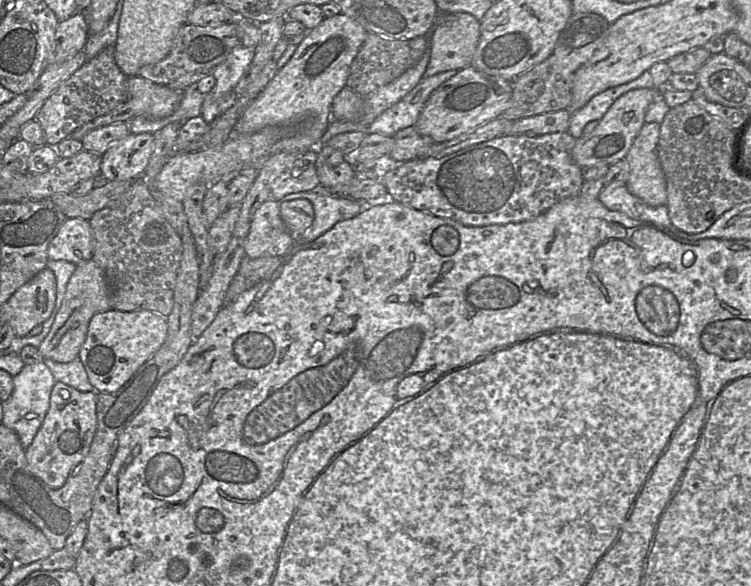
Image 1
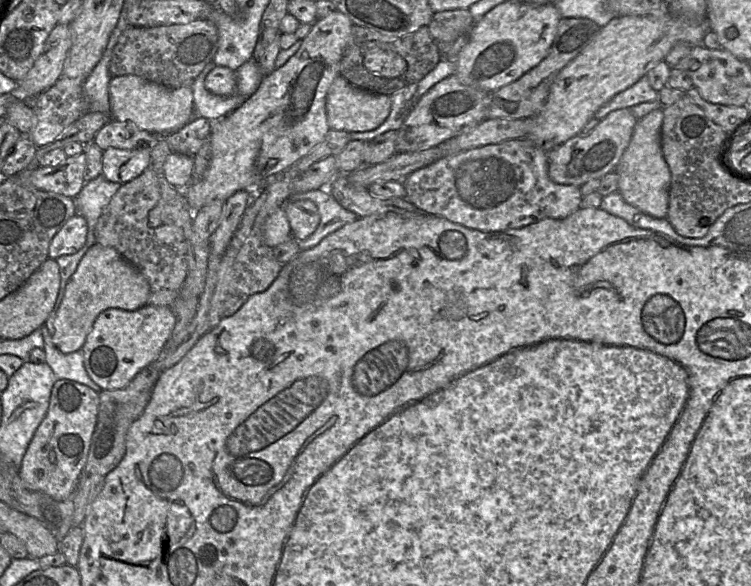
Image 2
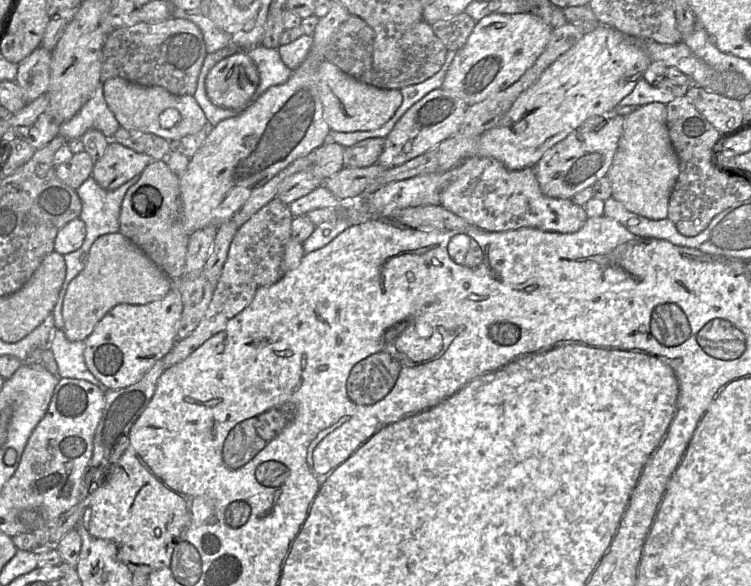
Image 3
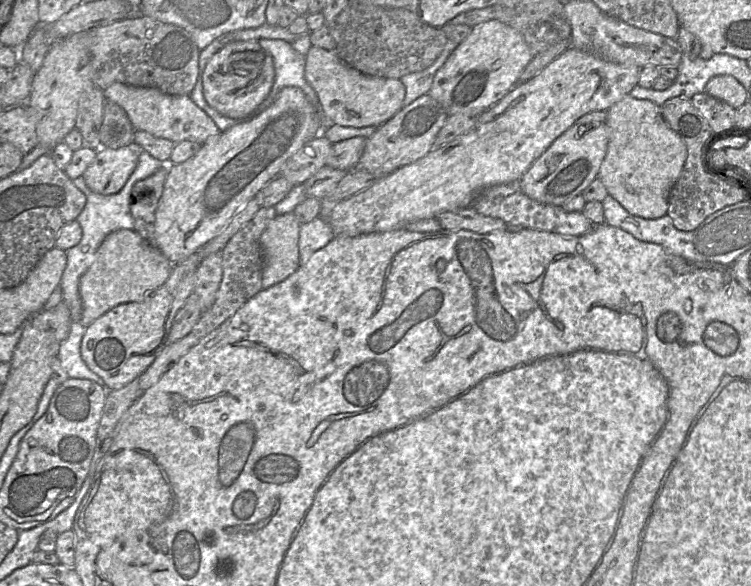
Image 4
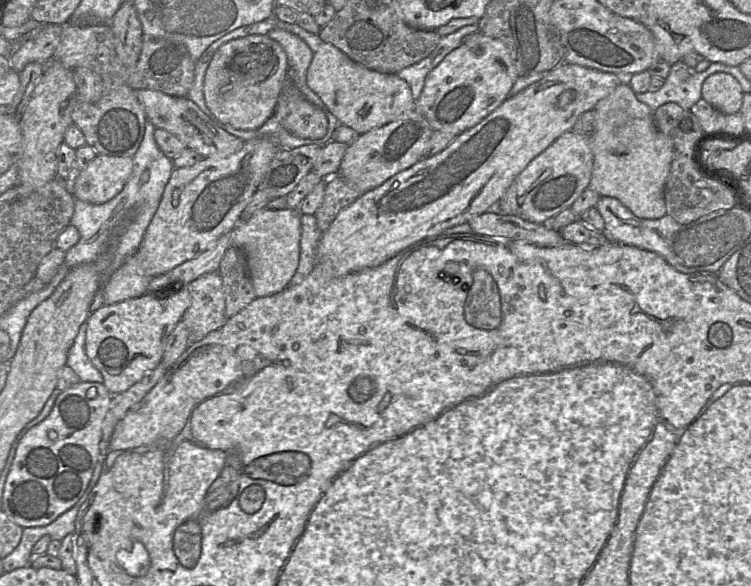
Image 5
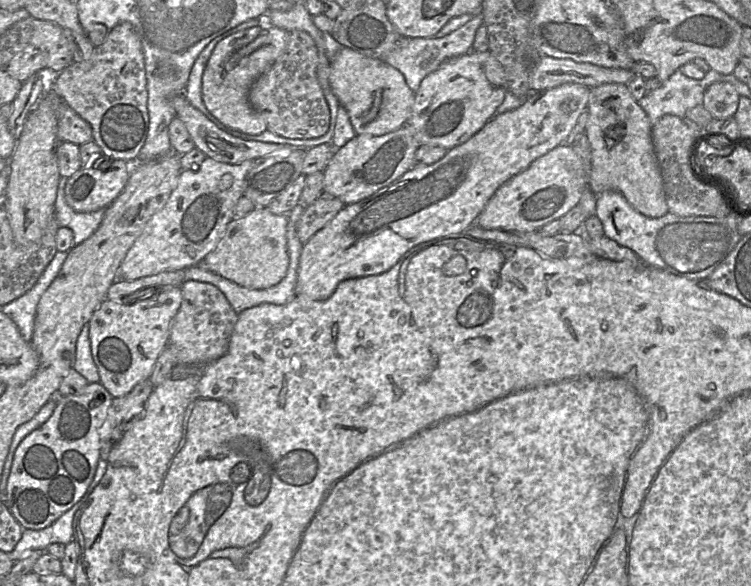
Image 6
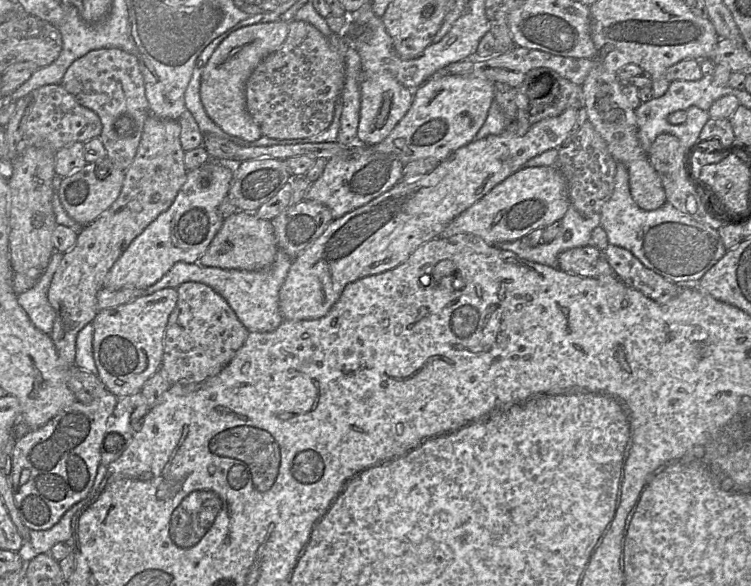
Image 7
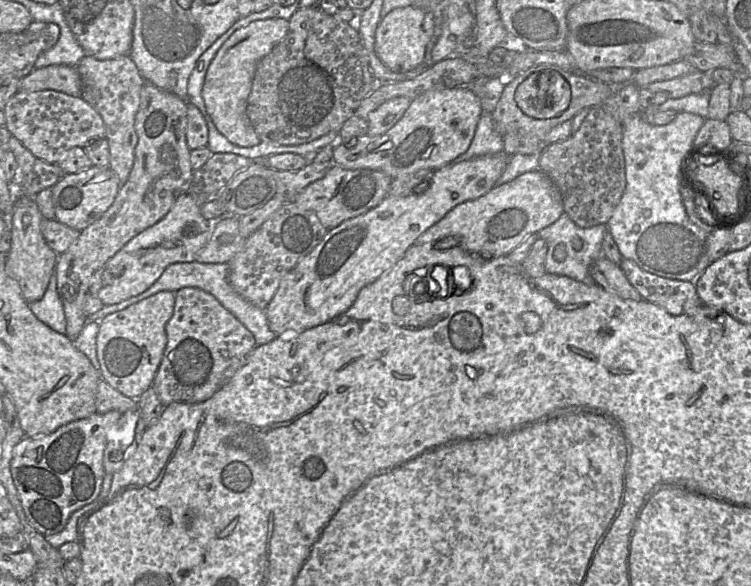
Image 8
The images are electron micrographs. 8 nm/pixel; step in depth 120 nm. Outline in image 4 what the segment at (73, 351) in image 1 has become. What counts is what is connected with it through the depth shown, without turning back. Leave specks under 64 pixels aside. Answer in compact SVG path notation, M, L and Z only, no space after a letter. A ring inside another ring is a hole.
M121 229L111 232L96 251L93 263L80 278L81 323L89 326L119 304L144 299L166 282L173 266L157 247L135 230Z

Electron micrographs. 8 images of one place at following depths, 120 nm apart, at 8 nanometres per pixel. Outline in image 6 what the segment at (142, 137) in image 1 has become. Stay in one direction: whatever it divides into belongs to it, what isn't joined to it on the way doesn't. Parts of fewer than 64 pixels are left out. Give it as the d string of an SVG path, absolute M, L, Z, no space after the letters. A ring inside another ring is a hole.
M103 155L96 157L88 166L82 166L67 179L65 198L72 209L81 213L106 209L124 190L131 173L131 163L119 159L108 160L109 165L106 165Z

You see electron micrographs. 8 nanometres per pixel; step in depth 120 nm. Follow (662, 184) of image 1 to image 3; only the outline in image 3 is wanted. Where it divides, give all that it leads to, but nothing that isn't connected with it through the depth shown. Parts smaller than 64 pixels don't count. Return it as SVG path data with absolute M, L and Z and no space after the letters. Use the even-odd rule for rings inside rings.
M647 103L625 115L623 133L607 172L612 187L611 196L631 212L654 220L665 219L679 172L679 159L667 127L666 104Z

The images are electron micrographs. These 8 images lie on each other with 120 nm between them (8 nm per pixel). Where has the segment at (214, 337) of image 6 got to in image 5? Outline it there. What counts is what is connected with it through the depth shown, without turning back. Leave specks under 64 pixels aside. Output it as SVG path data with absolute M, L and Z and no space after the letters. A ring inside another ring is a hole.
M218 272L206 273L187 285L190 305L181 321L189 331L189 341L197 341L219 329L227 320L222 279Z

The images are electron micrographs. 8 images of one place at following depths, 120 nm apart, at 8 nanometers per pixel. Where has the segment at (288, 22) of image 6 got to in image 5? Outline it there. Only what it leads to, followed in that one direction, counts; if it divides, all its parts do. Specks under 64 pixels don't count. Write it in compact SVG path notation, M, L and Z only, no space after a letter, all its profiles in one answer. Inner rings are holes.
M275 28L270 30L267 35L277 41L287 54L288 79L292 81L307 100L324 111L328 119L327 132L334 132L340 122L336 121L336 116L327 109L321 99L306 84L306 73L314 52L305 41L289 31Z

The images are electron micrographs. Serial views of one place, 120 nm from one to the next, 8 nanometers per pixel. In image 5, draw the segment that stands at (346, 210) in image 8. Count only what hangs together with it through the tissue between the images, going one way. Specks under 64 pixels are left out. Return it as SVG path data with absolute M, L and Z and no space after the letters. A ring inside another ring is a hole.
M414 108L397 120L360 134L348 144L338 175L360 193L373 189L422 159L433 131L426 118Z

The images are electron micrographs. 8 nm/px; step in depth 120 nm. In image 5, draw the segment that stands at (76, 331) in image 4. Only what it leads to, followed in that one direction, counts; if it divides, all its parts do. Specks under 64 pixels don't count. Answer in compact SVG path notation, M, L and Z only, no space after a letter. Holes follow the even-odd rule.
M83 323L69 349L66 364L71 367L83 382L103 383L104 378L100 371L88 358L85 350L87 323Z

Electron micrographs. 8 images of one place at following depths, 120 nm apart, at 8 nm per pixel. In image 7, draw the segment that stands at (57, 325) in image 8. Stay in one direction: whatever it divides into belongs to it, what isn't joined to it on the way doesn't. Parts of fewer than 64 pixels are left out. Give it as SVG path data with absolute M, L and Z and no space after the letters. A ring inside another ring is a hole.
M54 252L36 285L18 295L18 303L25 310L32 323L48 335L51 334L55 321L55 311L48 300L48 291L62 258L63 253Z

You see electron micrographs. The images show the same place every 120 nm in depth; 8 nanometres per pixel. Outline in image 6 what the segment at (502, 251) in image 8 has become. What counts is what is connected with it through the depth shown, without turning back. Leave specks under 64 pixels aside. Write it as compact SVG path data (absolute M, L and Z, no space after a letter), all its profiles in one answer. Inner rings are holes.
M561 143L503 183L474 223L485 229L501 229L515 233L539 230L576 206L586 187L588 174L580 157L572 145Z

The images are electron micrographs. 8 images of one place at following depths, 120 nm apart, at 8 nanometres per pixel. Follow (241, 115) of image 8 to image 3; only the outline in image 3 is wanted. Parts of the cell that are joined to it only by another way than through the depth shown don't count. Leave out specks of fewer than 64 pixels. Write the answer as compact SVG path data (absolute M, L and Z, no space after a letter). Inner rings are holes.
M239 50L211 68L205 88L208 98L216 106L244 109L251 102L258 82L258 70L248 51Z

